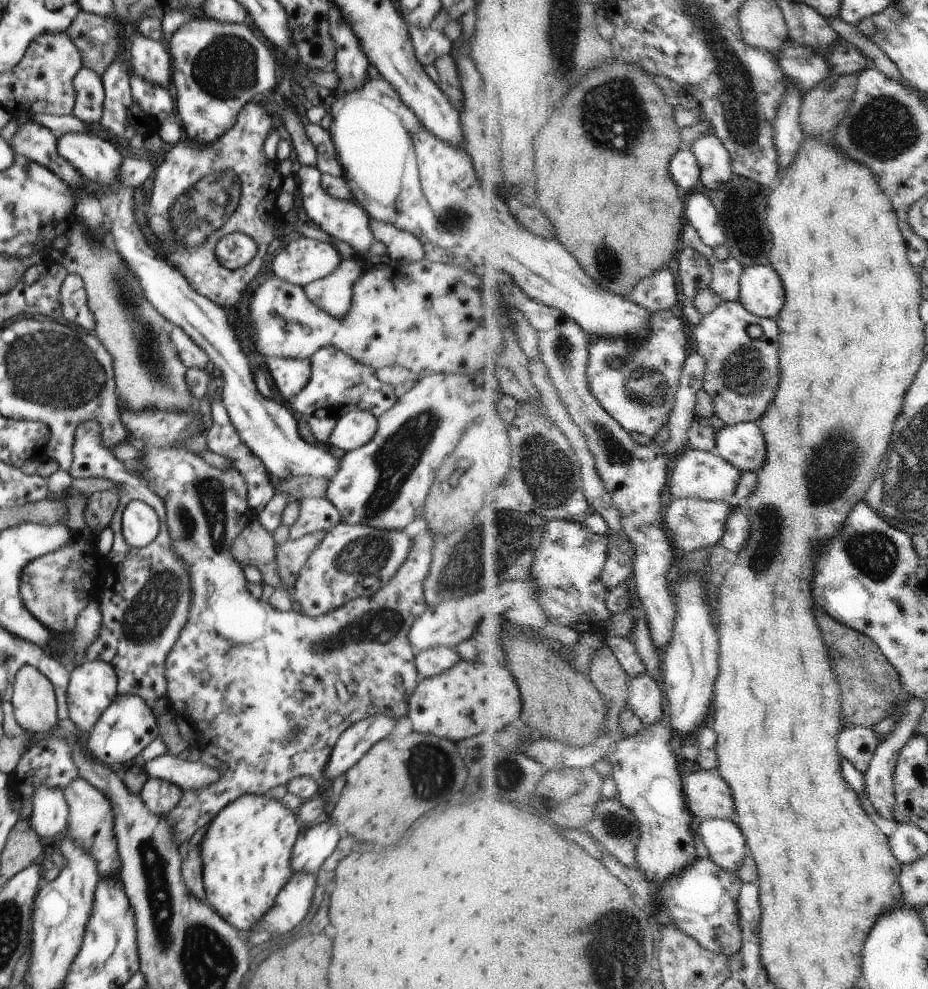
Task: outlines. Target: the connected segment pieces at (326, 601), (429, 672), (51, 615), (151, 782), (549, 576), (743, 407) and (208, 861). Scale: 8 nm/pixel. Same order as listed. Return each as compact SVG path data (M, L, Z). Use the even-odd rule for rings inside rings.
M344 521L328 530L308 561L300 565L300 576L294 588L303 614L322 617L356 598L372 596L387 586L398 574L412 547L413 540L405 531L377 530Z
M438 646L414 654L414 665L420 679L440 675L460 660L460 656L452 647Z
M72 532L71 540L67 546L61 547L58 551L43 555L41 558L33 559L26 564L22 572L20 582L20 595L26 609L32 614L32 617L44 626L51 635L51 646L57 651L57 661L72 669L75 666L75 652L72 647L67 645L67 637L76 629L76 624L82 610L92 601L100 598L102 592L108 590L110 582L110 570L107 569L108 558L103 556L102 548L97 548L92 539L85 539L81 535Z
M149 778L139 795L154 815L168 815L180 801L183 791L172 782Z
M554 519L546 530L546 537L543 546L536 554L536 561L532 568L531 576L537 581L539 598L541 603L551 616L551 621L556 624L570 625L582 634L591 633L594 636L592 645L598 641L605 642L609 622L614 614L607 606L607 599L610 590L604 585L603 575L607 569L607 563L611 557L611 538L608 533L605 535L596 534L588 524L578 520L570 521L565 519Z
M725 301L713 314L694 329L693 339L698 343L698 351L707 359L705 390L714 398L719 415L727 425L756 423L764 418L780 386L780 328L776 320L751 314L741 301ZM758 324L766 328L766 334L759 339L750 336L748 328Z
M248 794L229 803L209 823L209 829L198 845L201 848L201 861L203 862L206 903L238 931L250 933L253 925L265 917L268 910L272 909L280 890L293 876L292 850L303 828L295 812L267 795Z

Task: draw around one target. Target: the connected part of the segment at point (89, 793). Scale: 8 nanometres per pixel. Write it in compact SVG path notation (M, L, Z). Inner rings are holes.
M78 776L70 782L63 790L70 808L68 827L64 835L70 835L75 841L90 851L95 860L99 862L99 876L109 877L118 875L120 872L120 860L117 850L117 841L113 830L114 814L110 802L94 786Z

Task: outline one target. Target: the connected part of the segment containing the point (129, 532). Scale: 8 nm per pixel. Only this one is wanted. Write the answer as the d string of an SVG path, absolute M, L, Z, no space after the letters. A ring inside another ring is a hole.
M132 501L124 510L123 538L130 547L146 547L154 541L160 526L157 513L144 502Z

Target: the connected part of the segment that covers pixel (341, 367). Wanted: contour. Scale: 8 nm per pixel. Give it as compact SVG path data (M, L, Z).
M325 347L319 349L310 360L311 372L308 383L302 388L301 392L287 399L288 403L290 403L288 409L292 413L298 412L298 414L310 417L331 417L338 420L348 412L360 410L378 419L396 403L397 397L394 393L394 386L382 383L375 376L375 371L371 367L356 362L355 359L347 356L344 352L331 347Z

